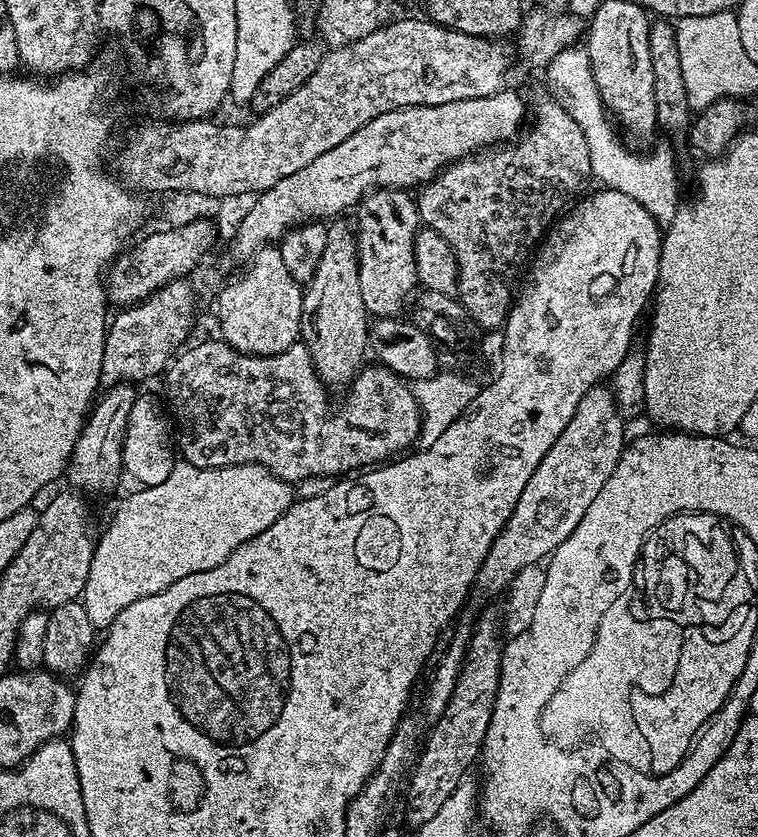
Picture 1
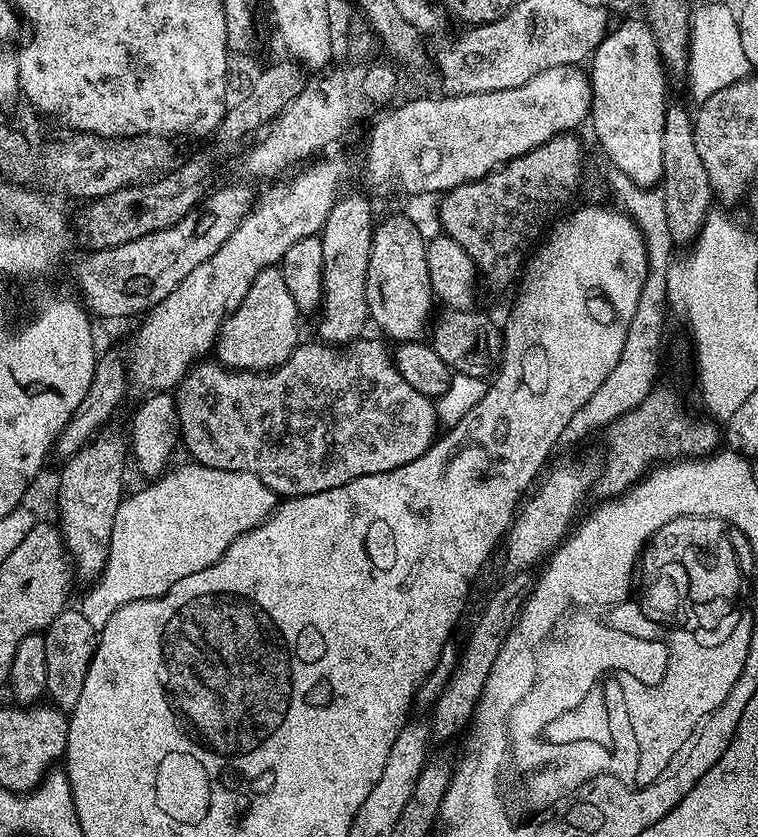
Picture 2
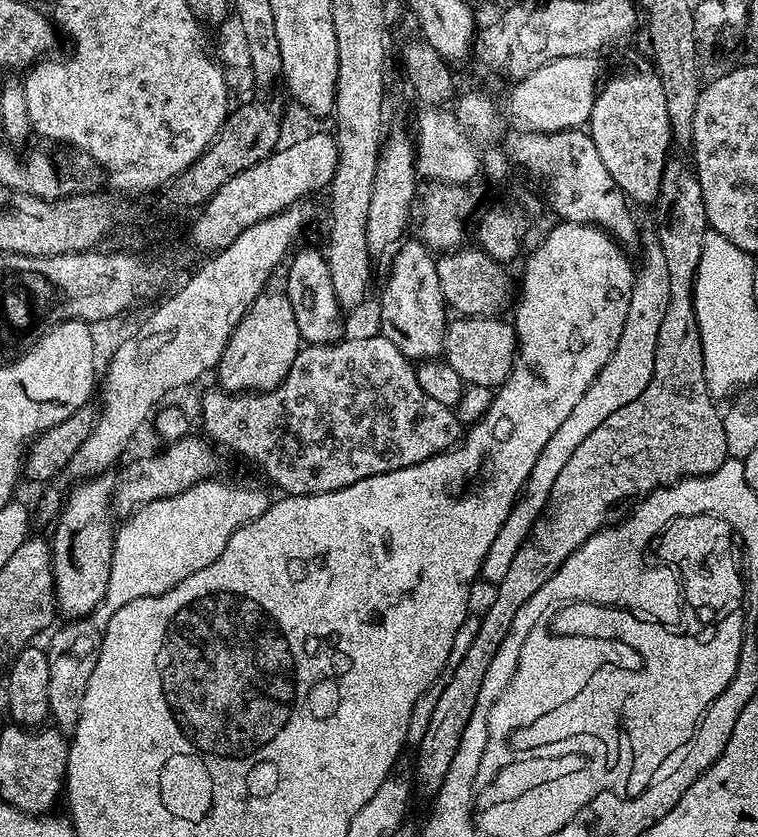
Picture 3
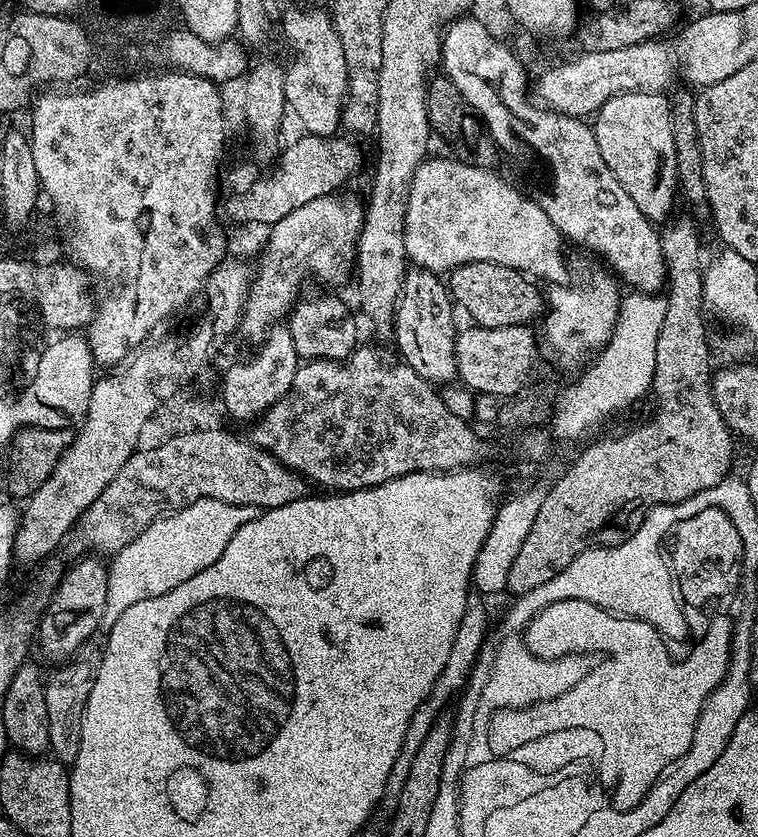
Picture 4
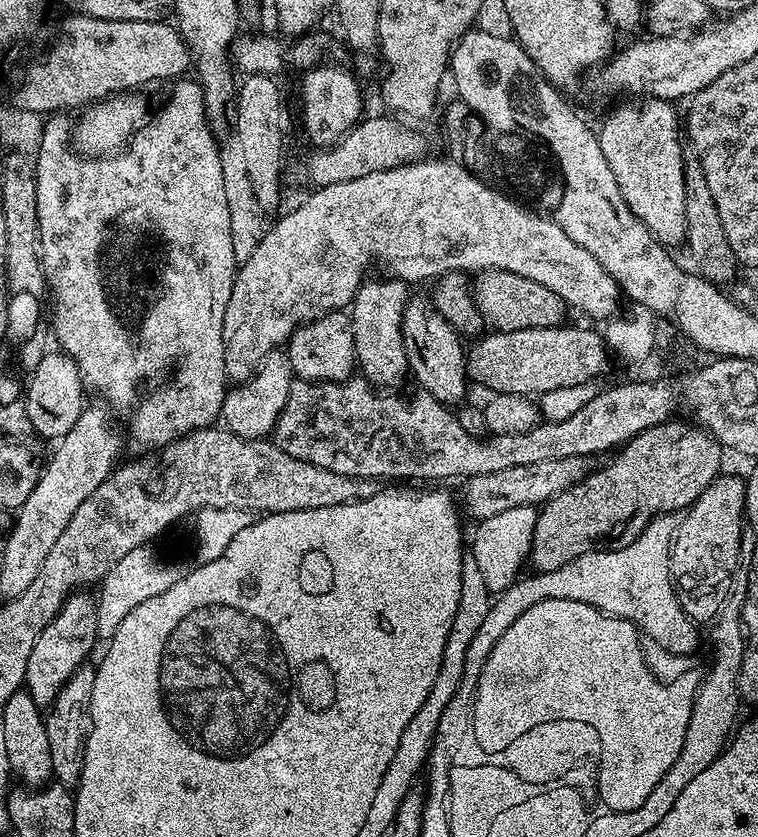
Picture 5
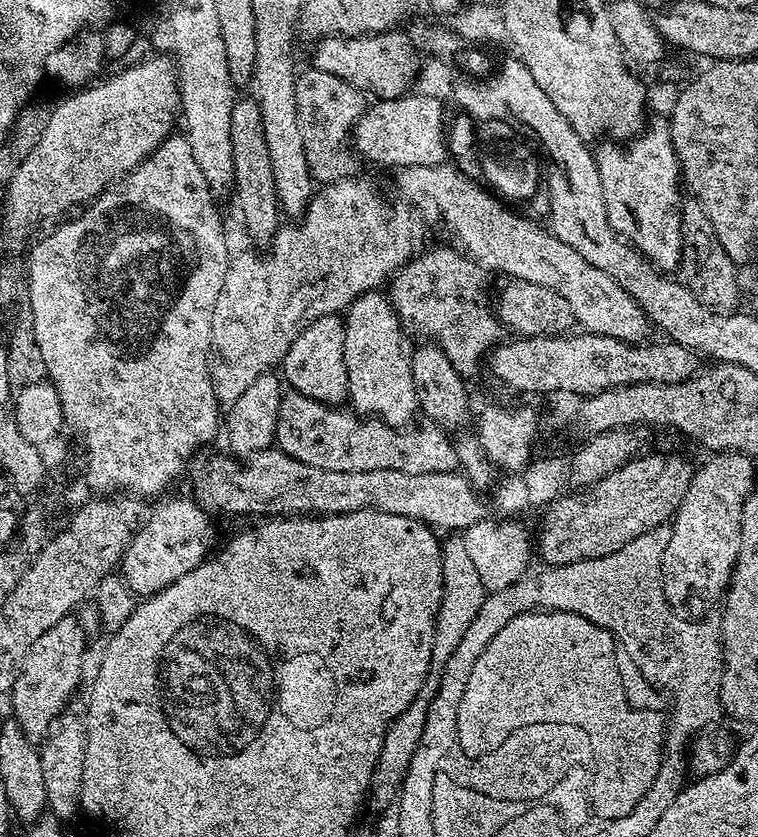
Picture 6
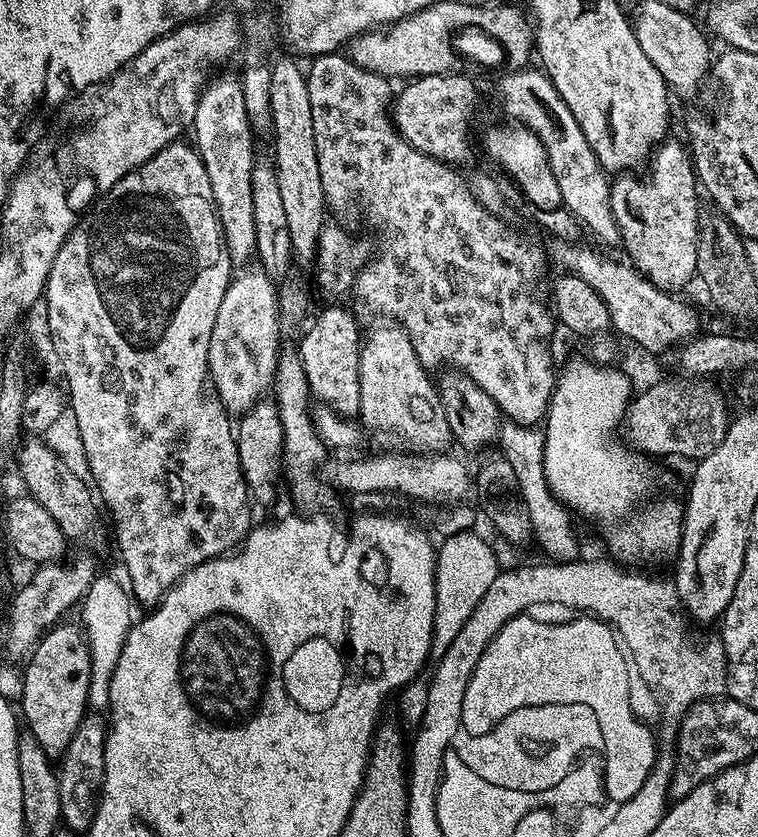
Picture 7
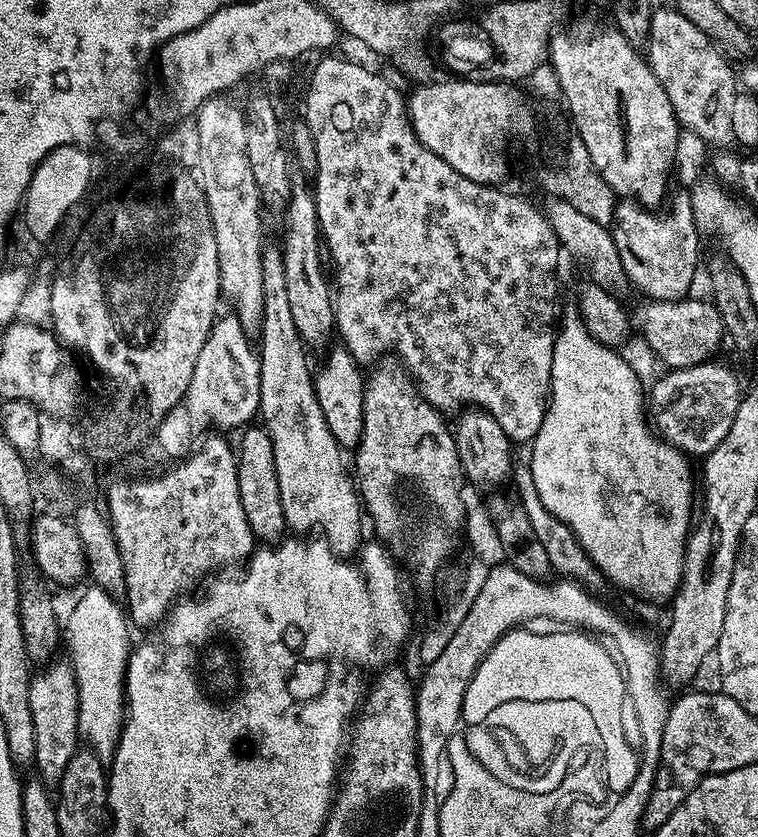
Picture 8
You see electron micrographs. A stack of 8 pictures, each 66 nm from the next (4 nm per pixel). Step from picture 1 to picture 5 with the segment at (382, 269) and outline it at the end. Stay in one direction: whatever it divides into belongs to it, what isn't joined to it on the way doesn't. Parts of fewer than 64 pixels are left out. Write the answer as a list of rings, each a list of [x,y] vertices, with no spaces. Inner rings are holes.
[[[413,295],[404,307],[402,334],[408,371],[414,380],[416,376],[417,382],[420,383],[417,385],[423,391],[429,392],[438,402],[449,406],[459,405],[468,392],[468,386],[470,387],[465,360],[466,344],[461,333],[457,332],[450,322],[446,322],[446,318],[442,318],[442,314],[427,295]]]

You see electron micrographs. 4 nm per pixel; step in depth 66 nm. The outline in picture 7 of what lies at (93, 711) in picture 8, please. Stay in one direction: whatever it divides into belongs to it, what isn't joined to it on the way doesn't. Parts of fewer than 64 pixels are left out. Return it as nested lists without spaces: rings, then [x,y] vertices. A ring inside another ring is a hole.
[[[104,574],[97,575],[95,582],[80,604],[81,627],[85,630],[88,648],[91,650],[91,682],[88,691],[88,703],[91,709],[105,709],[109,700],[109,684],[113,678],[114,667],[121,657],[122,646],[134,620],[130,610],[132,600],[125,585]]]

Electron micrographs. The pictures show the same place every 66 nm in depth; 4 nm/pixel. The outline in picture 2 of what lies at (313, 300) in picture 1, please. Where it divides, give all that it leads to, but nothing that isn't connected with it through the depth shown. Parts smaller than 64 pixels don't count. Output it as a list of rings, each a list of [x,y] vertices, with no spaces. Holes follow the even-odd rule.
[[[344,196],[337,199],[330,210],[330,218],[326,218],[324,229],[318,233],[322,242],[322,262],[324,263],[324,296],[320,300],[318,317],[320,316],[319,339],[328,346],[347,346],[361,335],[364,323],[370,317],[366,306],[366,270],[370,266],[370,246],[374,231],[372,220],[372,204],[364,196]]]

